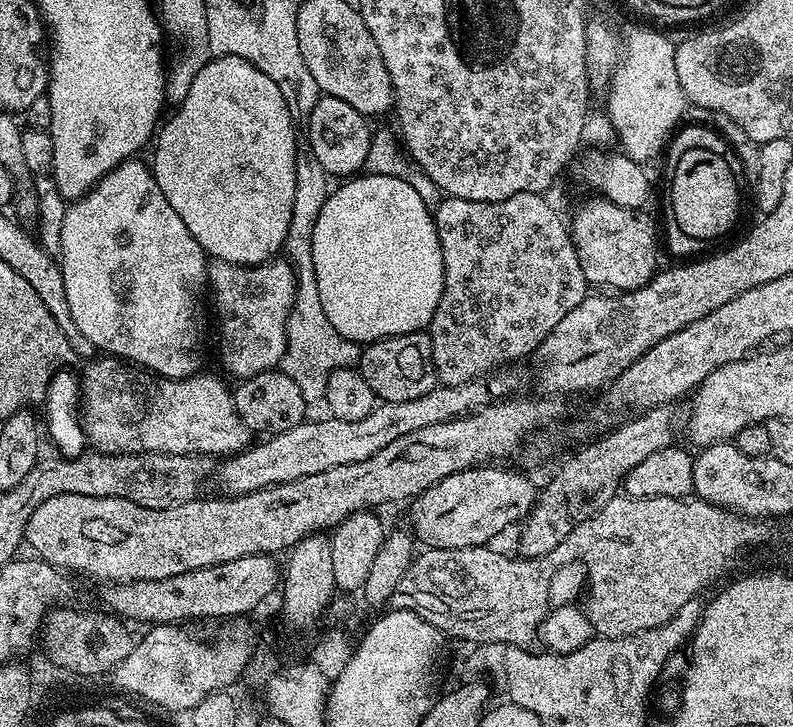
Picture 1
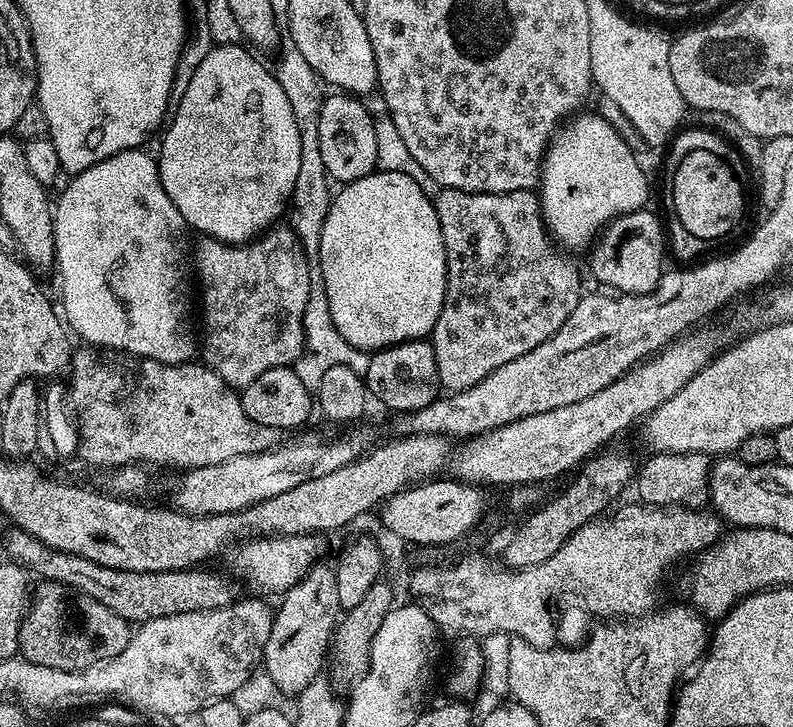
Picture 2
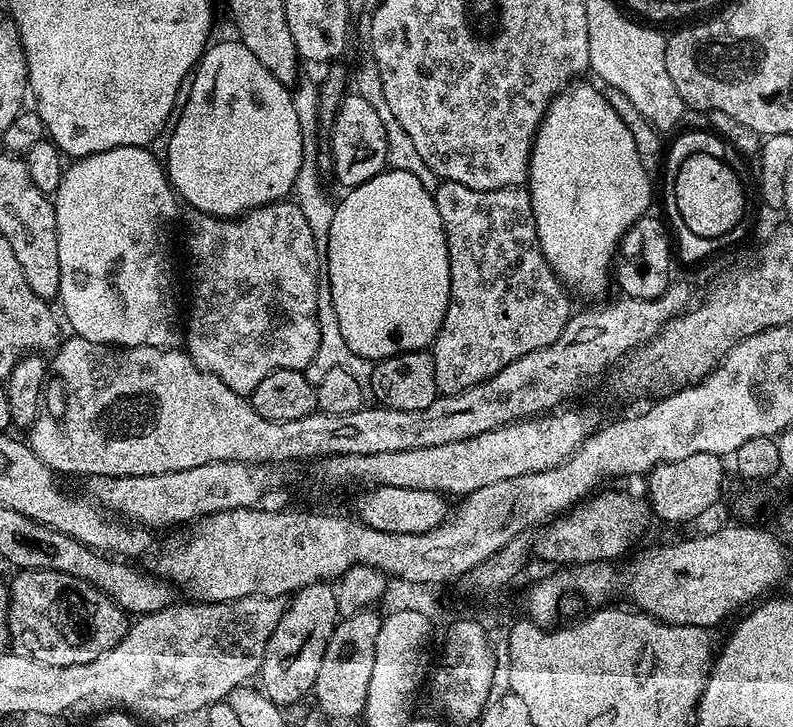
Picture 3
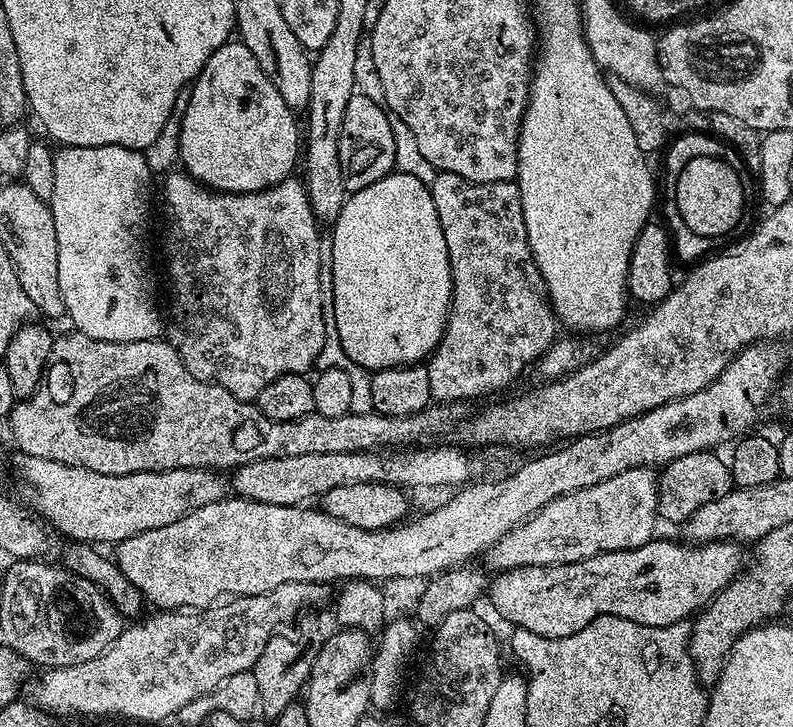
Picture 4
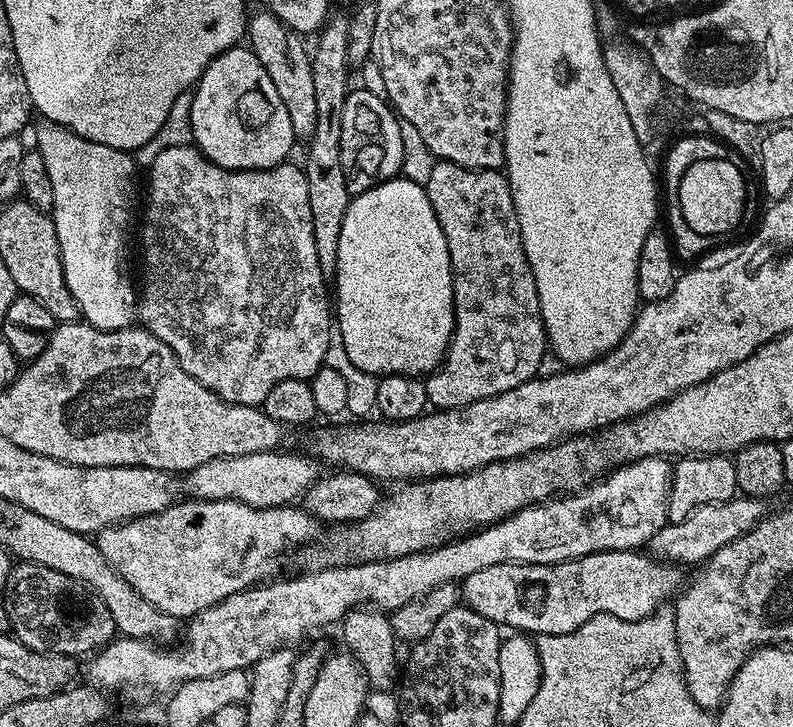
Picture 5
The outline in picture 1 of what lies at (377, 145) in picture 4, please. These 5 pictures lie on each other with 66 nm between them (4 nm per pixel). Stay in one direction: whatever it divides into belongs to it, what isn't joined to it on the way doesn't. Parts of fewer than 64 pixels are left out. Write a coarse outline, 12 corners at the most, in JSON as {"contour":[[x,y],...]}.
{"contour":[[321,95],[306,131],[329,177],[351,178],[373,129],[350,102]]}

